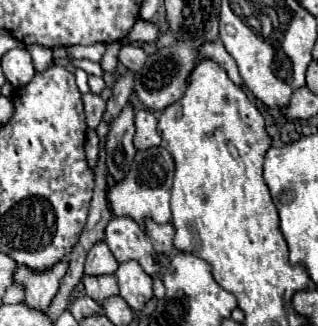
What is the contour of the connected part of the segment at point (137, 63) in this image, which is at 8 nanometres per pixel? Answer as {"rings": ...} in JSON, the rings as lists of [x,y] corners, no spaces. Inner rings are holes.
{"rings":[[[124,45],[122,49],[120,49],[120,63],[124,65],[124,67],[128,67],[130,71],[138,71],[142,65],[144,65],[144,61],[146,61],[146,51],[144,49],[140,49],[140,47],[132,47],[132,45]]]}

